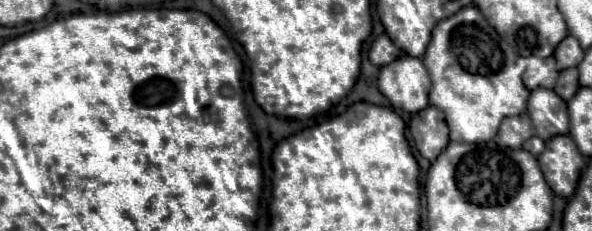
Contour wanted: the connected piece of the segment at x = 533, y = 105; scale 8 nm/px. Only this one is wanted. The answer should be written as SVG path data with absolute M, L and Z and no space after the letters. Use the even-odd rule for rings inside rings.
M534 89L528 99L528 115L534 123L536 135L540 139L552 139L556 135L568 133L568 111L566 101L562 101L550 89Z

